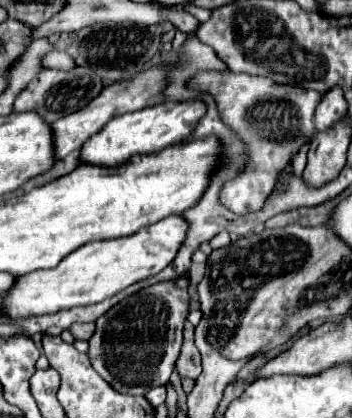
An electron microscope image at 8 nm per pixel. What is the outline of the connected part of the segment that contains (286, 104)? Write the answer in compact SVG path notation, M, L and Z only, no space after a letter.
M231 71L199 73L191 79L191 87L213 93L223 121L241 135L251 153L245 173L223 187L221 203L237 215L247 215L261 209L273 189L273 183L277 181L279 171L289 165L291 153L315 137L317 129L313 123L313 113L321 101L321 93L297 85L273 83L269 77L251 77Z

